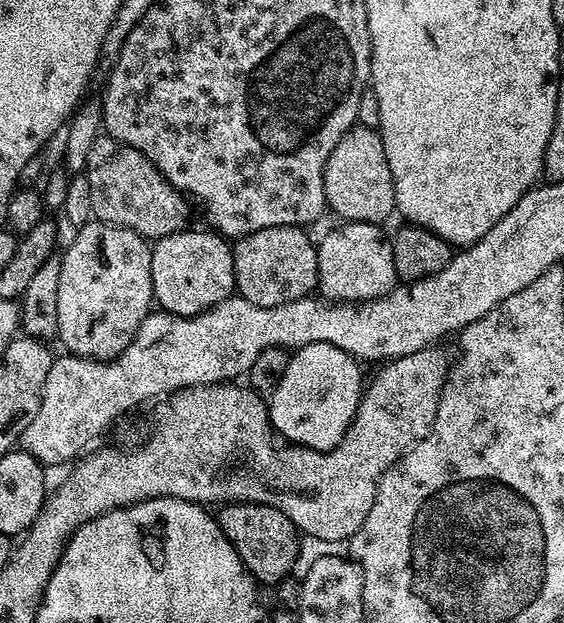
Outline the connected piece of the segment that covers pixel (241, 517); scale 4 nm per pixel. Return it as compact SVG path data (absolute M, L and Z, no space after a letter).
M226 504L219 509L218 519L222 534L230 538L230 544L234 550L238 550L238 558L242 558L246 570L257 585L276 586L289 579L288 571L296 564L298 533L282 510L261 504Z

